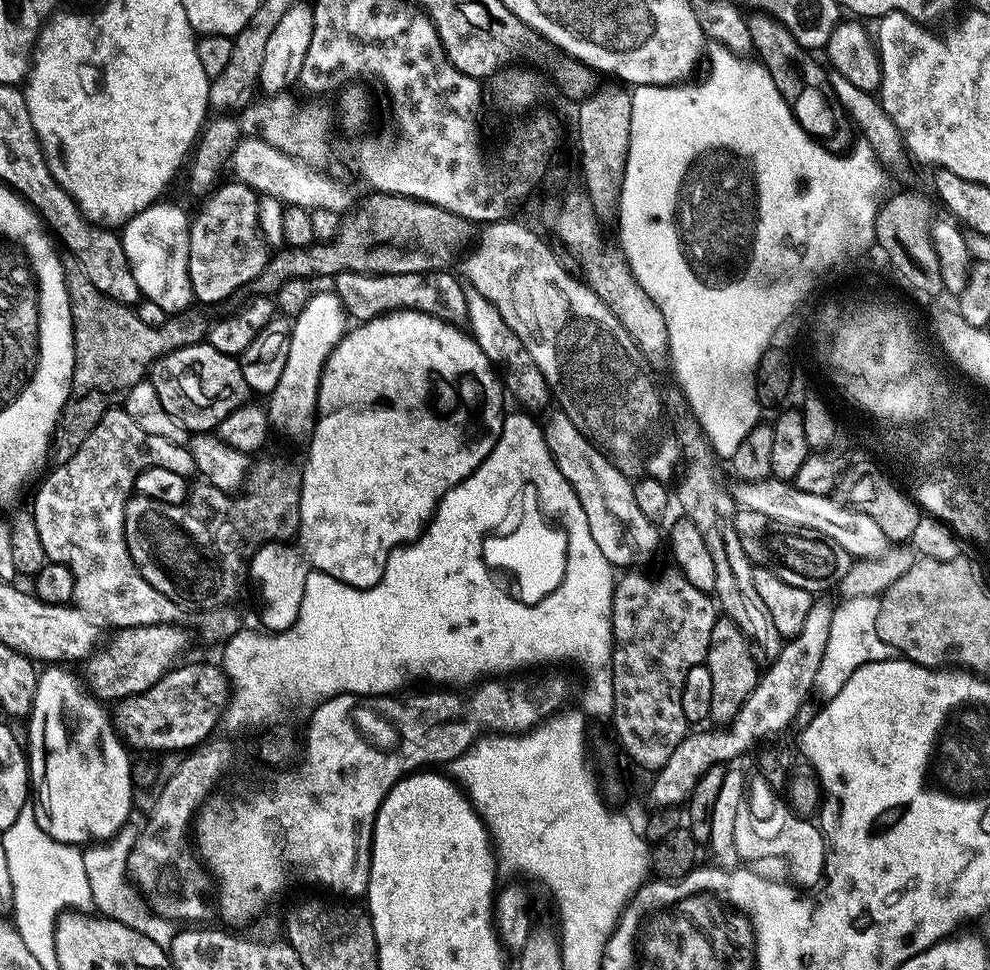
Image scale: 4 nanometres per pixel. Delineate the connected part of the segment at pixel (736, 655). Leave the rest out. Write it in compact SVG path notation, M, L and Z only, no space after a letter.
M721 615L714 622L714 630L710 630L710 646L708 647L706 665L710 670L711 677L709 712L711 723L731 725L736 715L742 710L744 703L756 691L758 665L752 656L747 638L728 616Z

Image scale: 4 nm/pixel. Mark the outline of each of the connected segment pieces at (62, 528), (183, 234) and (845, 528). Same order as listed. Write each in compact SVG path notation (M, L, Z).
M113 406L96 423L94 430L90 430L76 453L55 466L57 468L48 477L45 475L39 481L40 489L32 500L31 523L40 540L38 548L48 555L47 559L54 564L64 564L70 570L75 607L95 618L101 625L109 624L109 629L112 630L143 624L175 625L177 604L166 598L166 594L154 590L154 586L150 586L150 582L142 578L134 558L130 558L122 527L122 509L128 497L133 495L138 474L142 474L147 468L174 470L174 474L195 477L197 471L191 447L175 444L166 438L158 438L158 434L146 434L146 430L142 430L142 426L138 426L138 422L134 422L134 418L130 418L130 414L126 414L123 407Z
M164 203L151 204L146 210L142 210L134 218L130 218L128 223L123 225L122 239L126 250L126 258L130 262L134 274L134 282L138 282L140 287L141 297L162 306L162 310L166 310L169 314L175 314L189 311L194 304L192 287L190 286L190 270L188 269L190 216L189 213L184 213L178 205Z
M775 478L736 482L736 485L731 485L730 491L732 500L743 511L745 508L745 513L766 514L766 518L819 534L842 546L855 559L880 555L888 547L888 541L874 518L841 501L832 500L831 495L806 494L806 490L798 490L795 483Z

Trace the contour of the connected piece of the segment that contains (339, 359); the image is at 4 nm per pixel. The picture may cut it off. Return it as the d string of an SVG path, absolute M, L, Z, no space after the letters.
M388 312L373 320L366 320L348 330L334 345L324 364L317 392L316 427L307 441L308 461L302 464L300 477L300 507L304 510L304 548L316 560L318 572L325 572L355 588L373 588L386 570L386 562L394 549L411 544L424 533L440 499L454 486L458 486L494 450L504 425L506 388L497 369L482 354L475 340L463 327L447 324L425 312Z

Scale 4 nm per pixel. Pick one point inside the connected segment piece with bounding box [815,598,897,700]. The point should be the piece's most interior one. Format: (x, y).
(853, 641)

